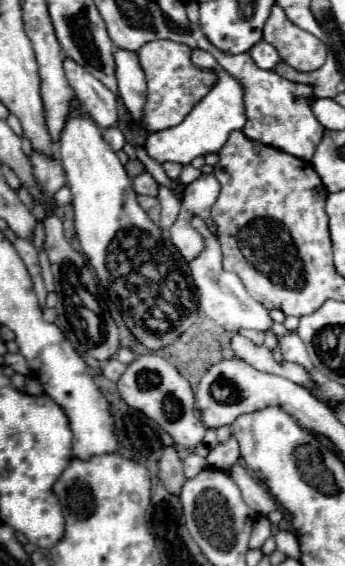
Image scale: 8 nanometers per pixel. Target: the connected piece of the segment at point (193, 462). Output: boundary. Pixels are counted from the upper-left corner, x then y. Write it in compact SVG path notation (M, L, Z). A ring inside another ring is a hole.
M191 452L191 454L183 460L183 466L185 466L185 476L187 476L187 478L193 478L193 476L197 476L197 474L207 466L207 462L205 462L203 456Z

